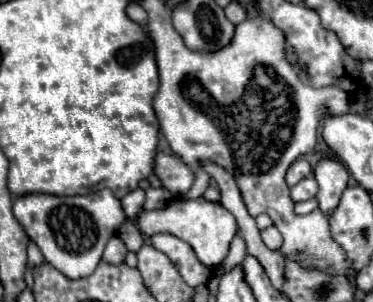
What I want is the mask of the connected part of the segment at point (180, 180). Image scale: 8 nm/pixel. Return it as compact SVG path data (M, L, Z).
M156 152L154 160L154 174L160 178L162 186L170 190L174 196L186 194L190 186L194 184L194 170L186 166L178 156L166 154L166 152Z

